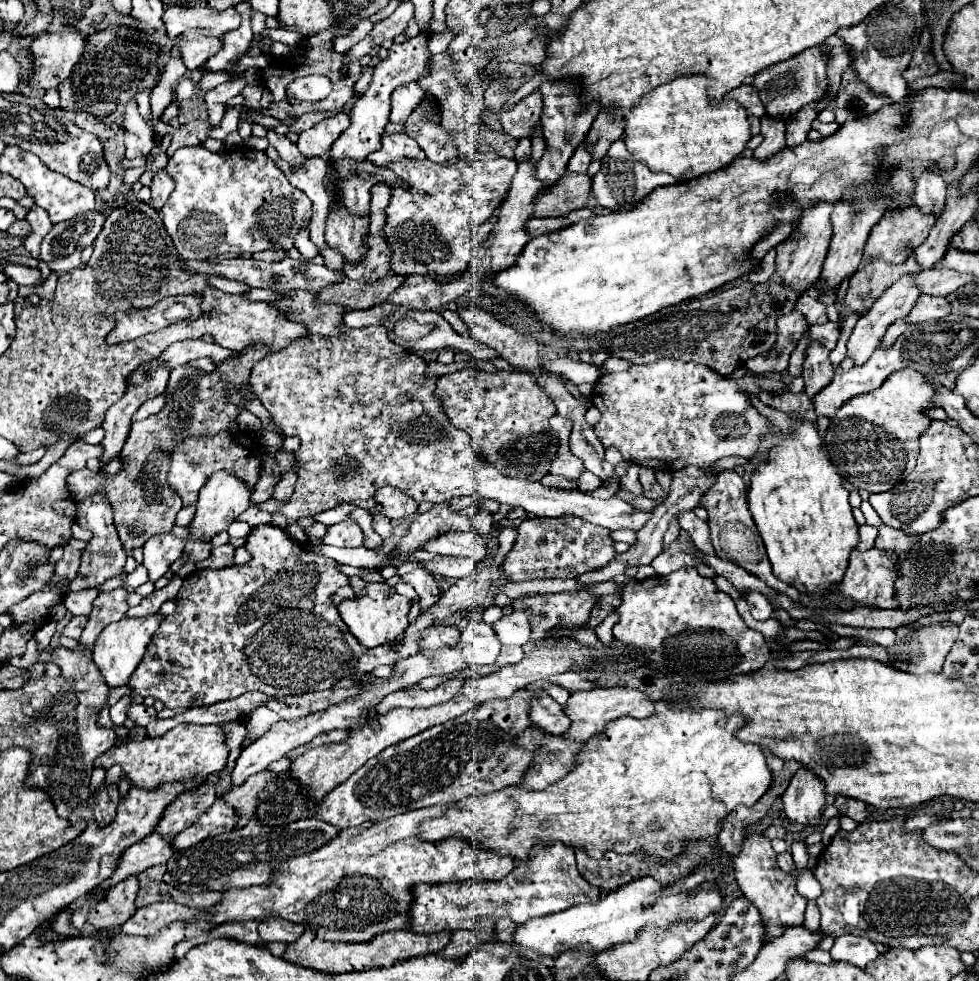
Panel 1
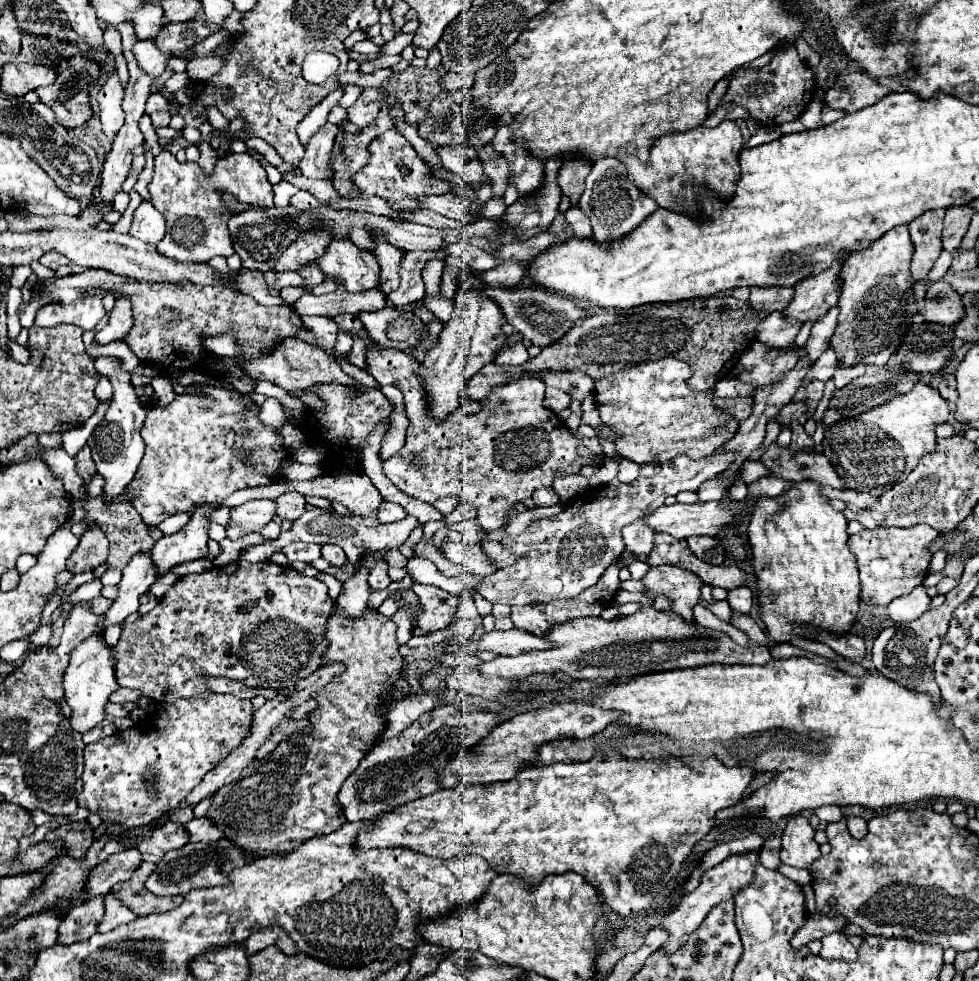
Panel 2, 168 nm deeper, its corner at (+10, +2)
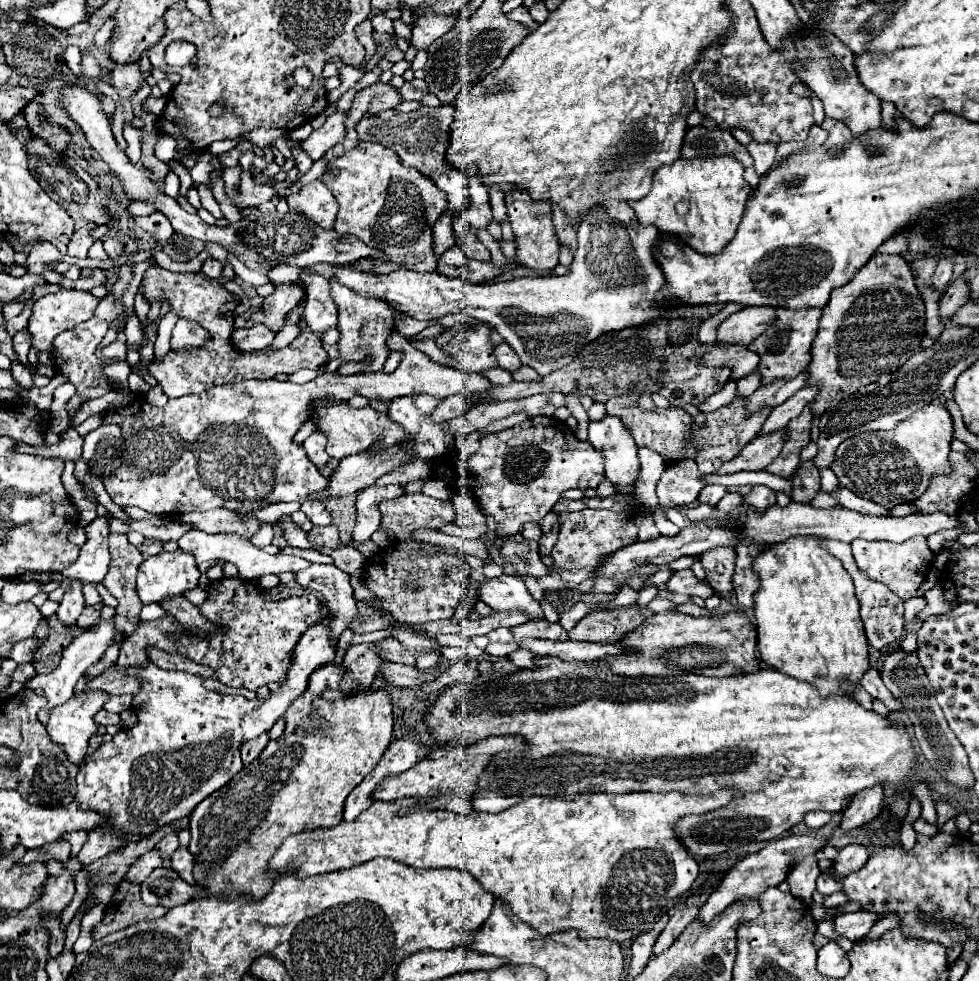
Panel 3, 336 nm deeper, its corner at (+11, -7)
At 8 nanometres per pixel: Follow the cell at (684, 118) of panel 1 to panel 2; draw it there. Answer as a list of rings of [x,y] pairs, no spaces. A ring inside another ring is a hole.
[[[721,121],[717,127],[697,125],[685,133],[669,133],[655,139],[651,147],[649,163],[641,163],[635,155],[625,157],[629,169],[629,179],[641,185],[645,193],[653,195],[659,207],[697,215],[699,203],[693,197],[691,185],[709,185],[719,197],[729,199],[735,191],[735,181],[739,177],[737,153],[743,149],[743,137],[735,121]]]

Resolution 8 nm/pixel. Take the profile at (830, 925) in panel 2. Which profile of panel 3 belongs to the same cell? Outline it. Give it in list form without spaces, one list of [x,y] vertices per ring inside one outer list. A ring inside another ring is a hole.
[[[860,910],[860,912],[842,912],[834,918],[836,924],[836,932],[846,936],[852,942],[862,940],[870,928],[876,924],[880,916],[876,912],[868,912],[868,910]]]

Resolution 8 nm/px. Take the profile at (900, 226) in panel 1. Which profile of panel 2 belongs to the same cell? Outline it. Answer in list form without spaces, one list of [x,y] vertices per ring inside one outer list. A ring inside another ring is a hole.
[[[907,225],[893,227],[893,231],[887,231],[879,239],[875,239],[867,249],[855,251],[845,259],[845,265],[841,269],[841,279],[845,285],[841,287],[839,297],[839,325],[833,333],[831,347],[837,351],[843,367],[851,367],[857,363],[869,363],[883,367],[893,357],[893,349],[901,343],[901,335],[905,329],[913,323],[913,315],[917,313],[917,305],[913,299],[913,285],[909,281],[909,263],[913,255],[913,243],[909,237]]]

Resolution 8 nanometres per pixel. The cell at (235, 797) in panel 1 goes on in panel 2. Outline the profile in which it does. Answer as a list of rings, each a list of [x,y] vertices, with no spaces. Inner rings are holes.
[[[207,815],[189,821],[189,823],[187,823],[187,829],[189,829],[189,833],[191,833],[191,841],[215,843],[215,841],[221,839],[221,835],[223,835],[223,831],[221,831],[217,825],[213,825],[213,821],[211,821]]]

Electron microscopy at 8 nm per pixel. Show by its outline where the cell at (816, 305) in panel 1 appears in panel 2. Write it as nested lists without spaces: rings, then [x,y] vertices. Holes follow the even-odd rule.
[[[773,311],[757,329],[757,341],[769,341],[771,345],[787,345],[799,333],[801,323],[791,323],[783,311]]]

